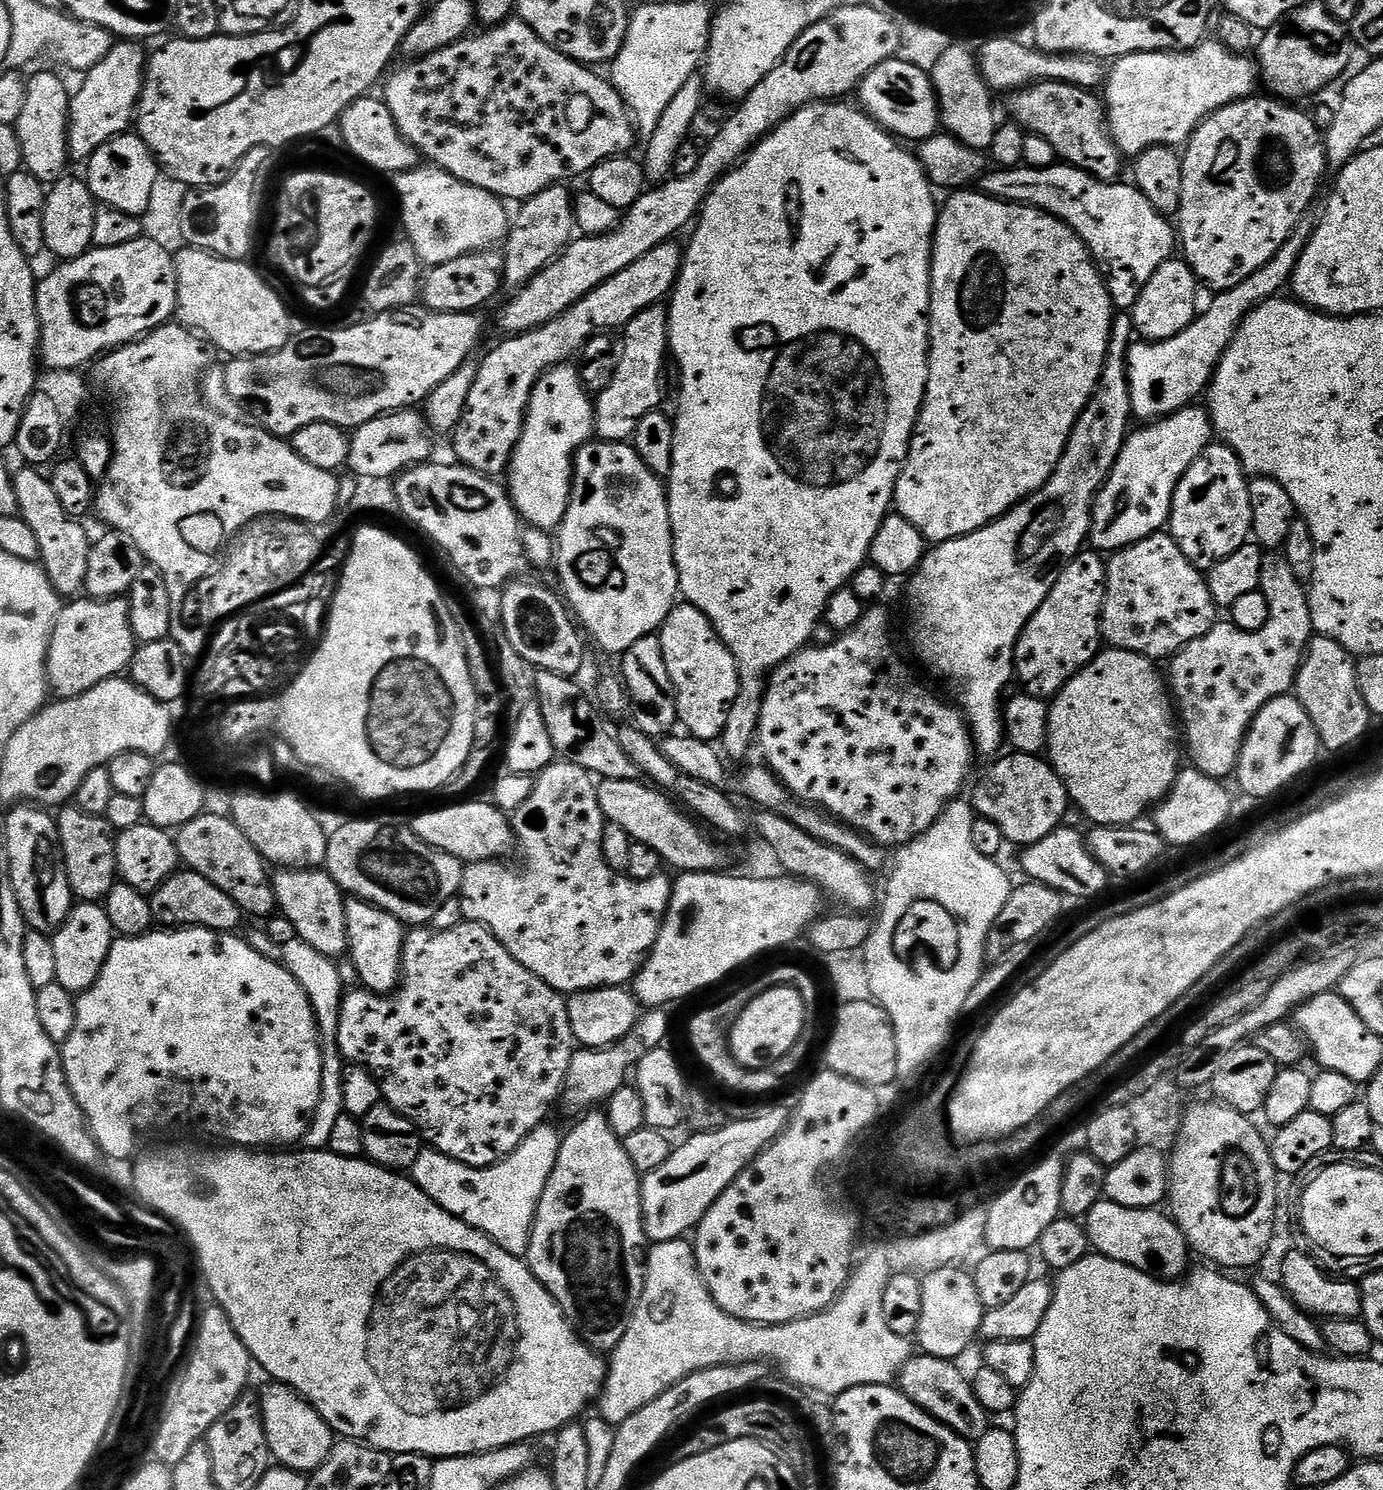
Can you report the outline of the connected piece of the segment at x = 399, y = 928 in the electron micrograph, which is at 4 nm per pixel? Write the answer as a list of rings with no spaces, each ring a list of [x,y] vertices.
[[[345,899],[346,926],[348,927],[347,955],[352,956],[359,983],[370,992],[387,996],[400,986],[404,971],[404,937],[406,926],[394,914],[365,900]]]

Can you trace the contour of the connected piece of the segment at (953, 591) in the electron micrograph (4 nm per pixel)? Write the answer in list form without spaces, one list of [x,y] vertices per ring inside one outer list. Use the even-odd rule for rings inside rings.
[[[1113,315],[1112,334],[1100,381],[1090,402],[1082,410],[1051,478],[1037,492],[985,528],[935,545],[907,581],[908,604],[912,607],[912,644],[921,662],[934,675],[948,680],[949,686],[956,691],[955,699],[972,729],[972,742],[979,755],[981,752],[984,756],[995,757],[1001,751],[999,748],[1005,747],[1002,701],[1008,683],[1014,680],[1016,643],[1020,641],[1029,618],[1036,613],[1038,606],[1042,606],[1054,582],[1058,582],[1064,567],[1085,547],[1092,530],[1092,505],[1096,503],[1096,495],[1108,481],[1124,441],[1130,435],[1128,423],[1133,423],[1134,417],[1128,381],[1128,351],[1133,343],[1131,315]]]

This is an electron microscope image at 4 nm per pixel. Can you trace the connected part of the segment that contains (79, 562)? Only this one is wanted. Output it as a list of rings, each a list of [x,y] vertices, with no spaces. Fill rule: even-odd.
[[[24,466],[21,469],[21,472],[17,471],[14,476],[14,490],[18,494],[20,507],[18,515],[24,519],[26,526],[30,526],[30,530],[34,530],[34,535],[38,538],[39,563],[48,573],[52,585],[61,597],[75,597],[85,591],[86,568],[89,565],[93,541],[88,540],[87,530],[80,525],[83,523],[62,510],[62,502],[54,494],[51,479],[45,473],[43,476],[39,467]]]

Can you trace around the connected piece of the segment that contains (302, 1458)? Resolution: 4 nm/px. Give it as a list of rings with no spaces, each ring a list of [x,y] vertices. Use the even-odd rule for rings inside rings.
[[[275,1382],[269,1385],[264,1393],[259,1393],[258,1399],[266,1430],[266,1442],[272,1451],[272,1459],[281,1468],[311,1474],[328,1461],[334,1447],[332,1427],[293,1388]]]

